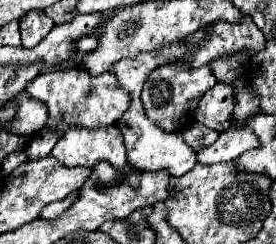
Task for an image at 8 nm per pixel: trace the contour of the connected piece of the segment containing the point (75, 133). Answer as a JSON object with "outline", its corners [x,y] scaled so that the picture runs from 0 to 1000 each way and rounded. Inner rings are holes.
{"outline":[[[417,512],[359,529],[250,529],[192,602],[185,635],[243,684],[337,684],[344,660],[380,652],[409,684],[431,684],[467,750],[496,766],[496,693],[460,668],[446,553]]]}

